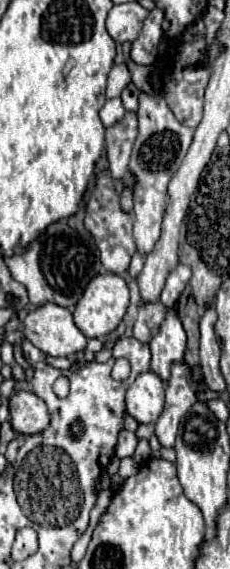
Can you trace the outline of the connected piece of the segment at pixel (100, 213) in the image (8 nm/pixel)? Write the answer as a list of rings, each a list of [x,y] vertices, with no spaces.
[[[106,153],[96,163],[96,185],[94,185],[94,189],[90,193],[90,199],[86,203],[84,227],[96,239],[96,245],[100,249],[100,261],[102,261],[104,269],[110,271],[110,273],[124,273],[124,271],[128,271],[130,259],[132,259],[132,255],[136,251],[136,243],[134,243],[134,237],[132,237],[132,213],[126,213],[120,207],[120,195],[114,189]]]

